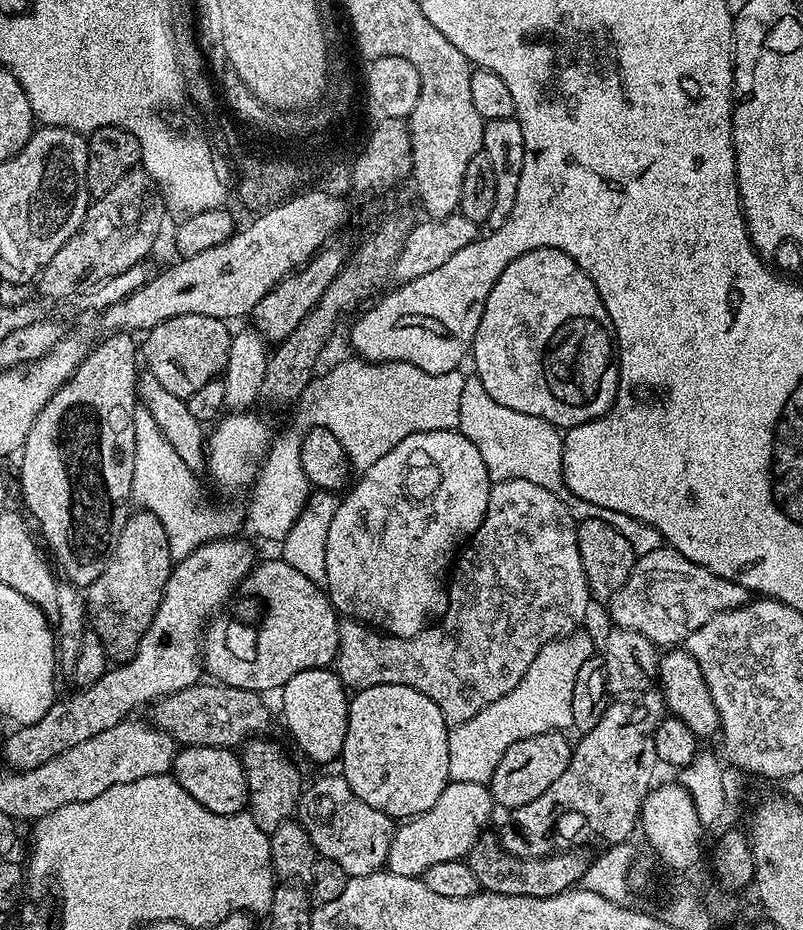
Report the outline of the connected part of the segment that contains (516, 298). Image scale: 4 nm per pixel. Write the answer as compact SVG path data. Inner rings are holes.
M557 248L530 250L509 259L486 298L471 344L471 362L476 367L475 379L486 386L486 394L498 406L534 414L561 430L576 428L609 412L620 381L620 353L610 314L606 314L592 279L576 265L574 258Z

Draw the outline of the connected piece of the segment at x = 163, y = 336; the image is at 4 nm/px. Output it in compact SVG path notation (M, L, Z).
M182 314L147 329L144 344L142 340L142 360L148 363L145 364L146 371L171 394L183 398L195 394L206 386L206 382L217 379L223 373L233 338L228 328L225 321L206 314Z

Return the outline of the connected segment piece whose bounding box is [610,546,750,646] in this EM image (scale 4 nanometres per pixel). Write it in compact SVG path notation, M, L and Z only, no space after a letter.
M661 546L651 554L636 557L630 578L626 578L626 586L622 586L610 601L611 623L617 628L637 631L657 646L676 646L679 640L680 643L687 641L698 626L710 622L714 614L740 608L749 600L748 589L738 586L738 582L730 582L706 570L706 566L690 562L690 558L672 548Z

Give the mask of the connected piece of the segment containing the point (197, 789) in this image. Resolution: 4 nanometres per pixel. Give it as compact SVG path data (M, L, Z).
M197 744L181 747L176 753L176 759L172 761L171 775L176 777L182 790L186 790L190 798L194 798L214 814L233 816L235 812L245 811L248 803L248 787L244 763L233 749Z

